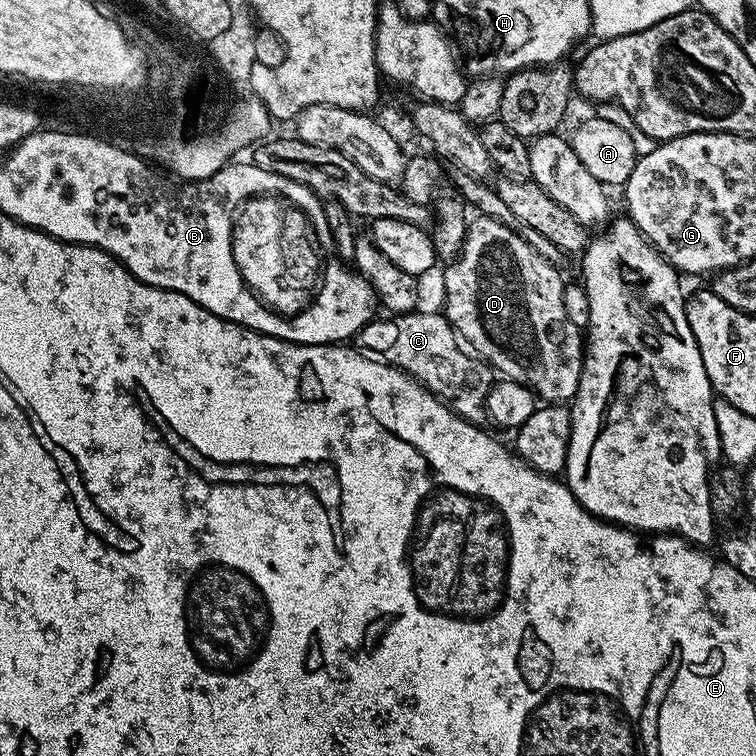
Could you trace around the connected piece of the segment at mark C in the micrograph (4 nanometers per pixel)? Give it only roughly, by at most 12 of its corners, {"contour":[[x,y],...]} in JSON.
{"contour":[[439,311],[373,318],[355,347],[475,417],[493,369]]}

